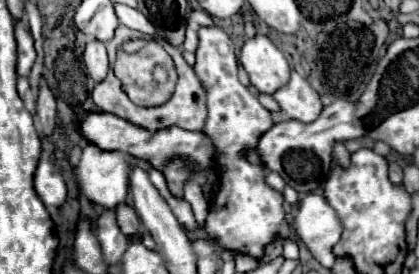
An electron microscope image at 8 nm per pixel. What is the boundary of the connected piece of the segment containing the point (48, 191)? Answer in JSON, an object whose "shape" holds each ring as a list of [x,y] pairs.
{"shape":[[[41,160],[35,172],[35,190],[45,206],[61,206],[67,198],[67,186],[55,164]]]}

